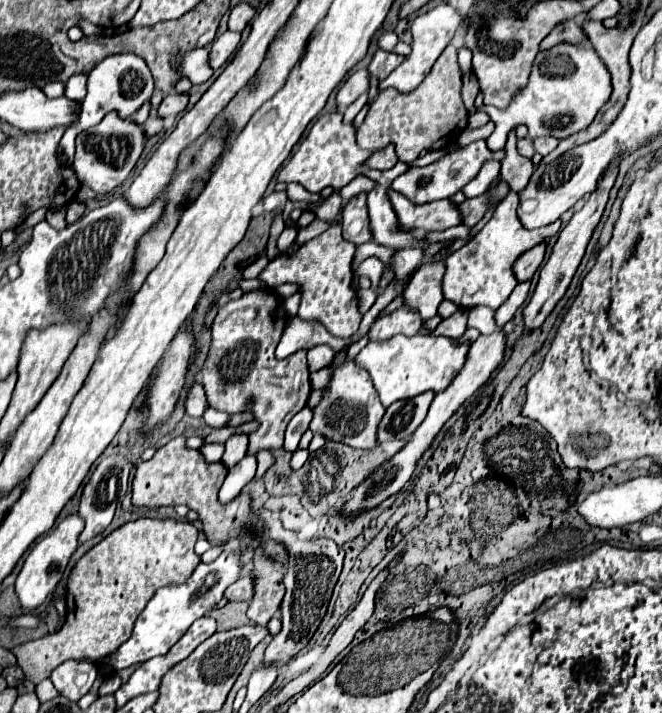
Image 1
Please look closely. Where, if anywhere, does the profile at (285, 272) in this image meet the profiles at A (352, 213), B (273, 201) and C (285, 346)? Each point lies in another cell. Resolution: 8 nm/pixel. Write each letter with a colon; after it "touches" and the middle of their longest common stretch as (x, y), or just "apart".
A: touches (344, 237)
B: apart
C: touches (323, 326)

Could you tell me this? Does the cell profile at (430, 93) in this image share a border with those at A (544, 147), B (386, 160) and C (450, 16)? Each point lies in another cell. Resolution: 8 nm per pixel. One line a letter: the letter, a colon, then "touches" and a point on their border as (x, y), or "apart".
A: apart
B: touches (387, 145)
C: touches (422, 80)

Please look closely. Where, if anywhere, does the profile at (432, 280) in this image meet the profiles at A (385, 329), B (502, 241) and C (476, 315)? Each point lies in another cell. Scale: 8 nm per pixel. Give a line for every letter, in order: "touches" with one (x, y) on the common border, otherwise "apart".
A: touches (414, 312)
B: touches (441, 281)
C: apart

